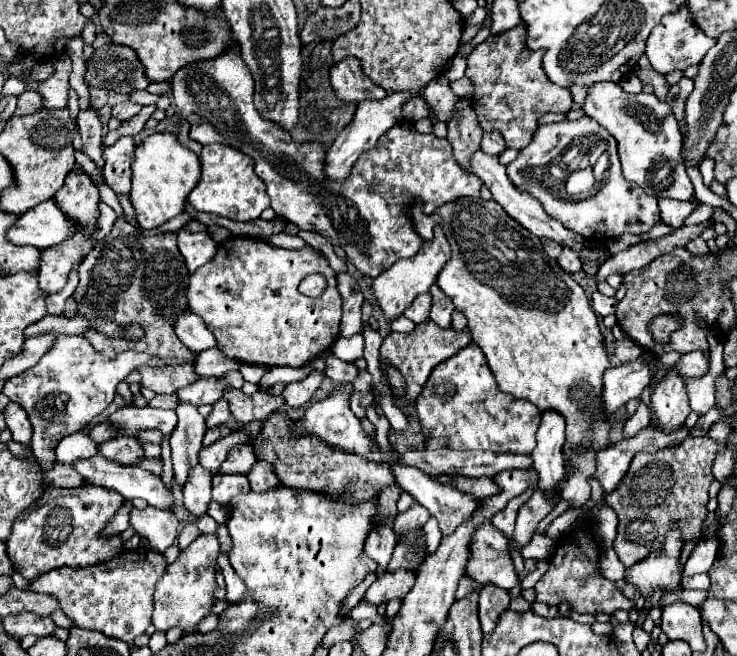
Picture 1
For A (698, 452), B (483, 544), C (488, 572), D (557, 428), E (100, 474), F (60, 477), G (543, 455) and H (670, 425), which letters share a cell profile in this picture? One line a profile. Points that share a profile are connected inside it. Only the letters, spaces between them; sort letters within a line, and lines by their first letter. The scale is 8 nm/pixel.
A
B C
D G
E
F
H

